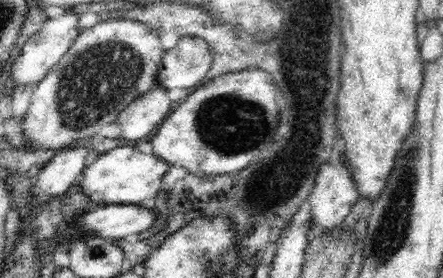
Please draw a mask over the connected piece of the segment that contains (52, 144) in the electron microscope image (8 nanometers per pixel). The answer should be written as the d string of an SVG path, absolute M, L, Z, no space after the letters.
M102 20L92 28L83 29L75 42L61 57L61 60L51 67L43 80L37 84L37 90L31 96L29 110L25 113L25 146L32 151L37 144L43 148L65 148L71 142L87 139L98 132L103 124L115 122L119 113L133 100L146 94L157 81L159 66L166 50L161 45L160 36L149 26L131 20Z

